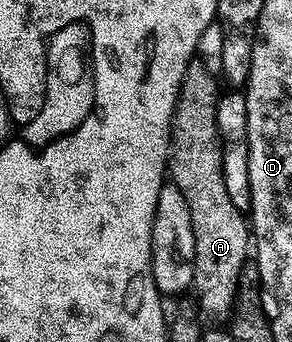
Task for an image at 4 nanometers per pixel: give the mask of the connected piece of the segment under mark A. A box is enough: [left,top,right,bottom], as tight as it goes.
[168,59,252,317]

